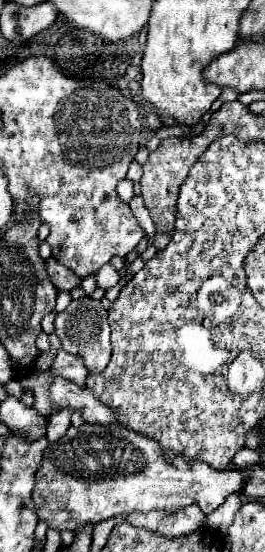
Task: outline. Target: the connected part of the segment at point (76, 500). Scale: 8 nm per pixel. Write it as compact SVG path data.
M87 422L81 428L69 426L67 434L57 444L49 446L45 454L47 456L43 458L43 466L37 474L33 500L37 516L45 520L49 528L57 528L59 532L75 530L85 524L97 524L123 512L163 510L167 514L173 514L175 510L185 508L189 504L197 504L203 514L209 514L217 506L221 506L229 494L241 492L247 482L247 476L241 470L229 468L219 472L203 462L193 462L187 466L187 460L183 456L167 458L157 442L121 426L101 426Z

